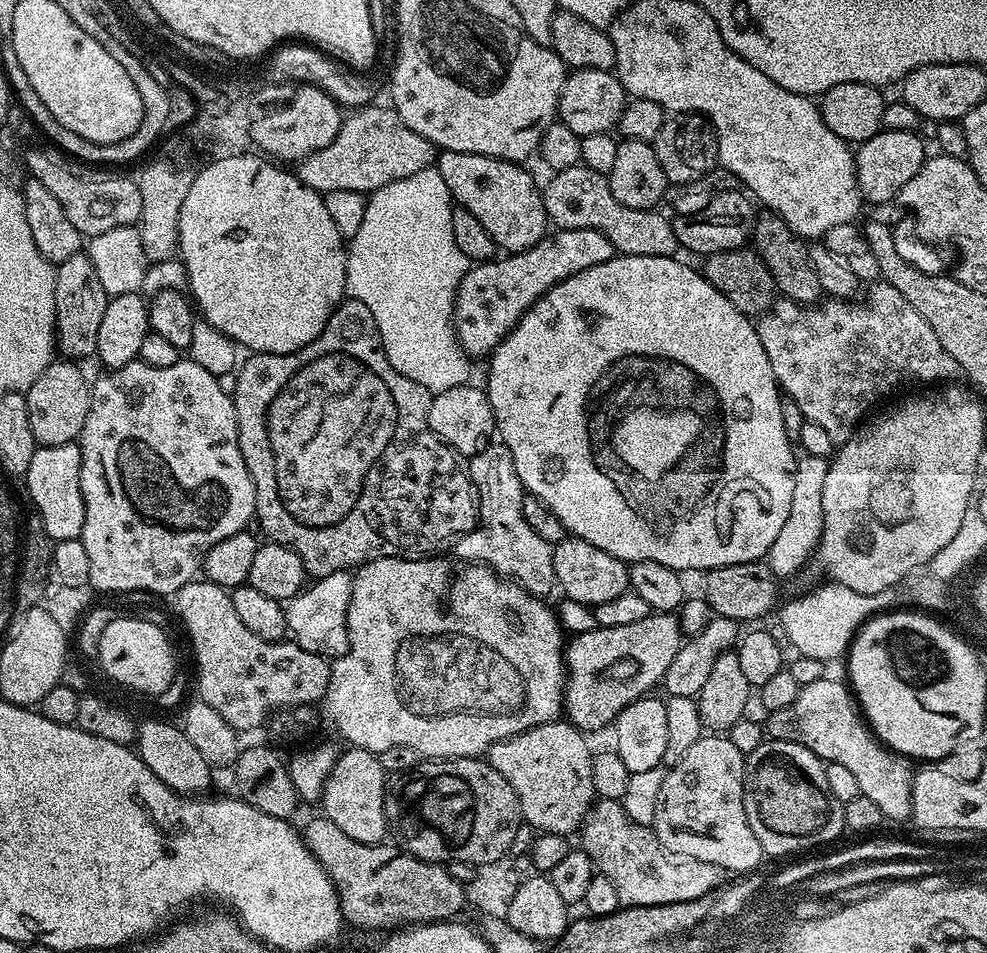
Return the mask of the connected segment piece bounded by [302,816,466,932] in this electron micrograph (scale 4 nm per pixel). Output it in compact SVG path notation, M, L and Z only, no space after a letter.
M318 816L311 820L303 830L302 835L308 849L315 854L316 860L326 869L332 877L333 884L340 896L340 909L343 919L366 930L394 930L418 924L440 923L443 920L457 917L462 908L466 906L465 885L450 876L447 867L438 863L426 863L415 859L412 855L401 852L386 842L379 844L366 844L355 842L349 838L328 817Z

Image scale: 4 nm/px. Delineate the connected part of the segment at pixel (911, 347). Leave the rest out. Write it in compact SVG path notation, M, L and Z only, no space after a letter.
M877 282L869 290L868 297L861 304L856 303L855 299L828 298L809 306L780 298L755 321L762 350L766 350L766 358L770 358L781 393L794 398L805 421L822 426L836 446L846 443L861 421L873 411L871 408L899 384L908 384L911 380L921 380L924 384L932 384L935 380L952 382L958 376L954 358L946 354L942 342L938 342L938 334L930 330L930 322L926 322L894 286Z

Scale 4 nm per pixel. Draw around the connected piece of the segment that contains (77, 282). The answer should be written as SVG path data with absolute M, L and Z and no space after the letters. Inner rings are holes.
M86 254L66 258L56 268L54 282L54 306L56 307L56 346L61 357L72 362L84 362L87 356L96 356L98 326L102 326L102 314L106 314L109 294L103 289L102 281L94 263Z

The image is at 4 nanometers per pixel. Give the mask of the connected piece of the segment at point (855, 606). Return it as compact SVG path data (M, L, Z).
M824 582L821 588L779 609L783 639L788 639L797 648L796 652L806 658L832 662L841 655L841 659L849 651L856 633L885 607L884 599L883 595L863 596L841 584Z

